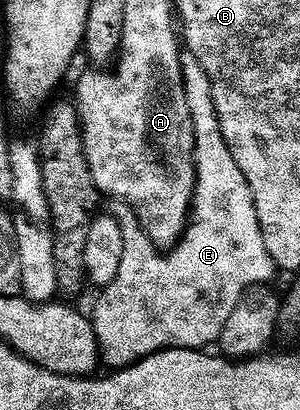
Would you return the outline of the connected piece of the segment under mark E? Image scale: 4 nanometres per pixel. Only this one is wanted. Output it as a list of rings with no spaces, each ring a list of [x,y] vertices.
[[[187,62],[182,69],[182,85],[188,103],[188,113],[192,117],[192,129],[194,130],[195,179],[191,194],[191,208],[188,222],[182,228],[173,246],[165,253],[160,254],[159,248],[142,231],[142,226],[138,224],[138,219],[134,216],[134,211],[130,207],[123,206],[121,208],[122,212],[117,212],[116,218],[120,225],[120,233],[124,237],[124,246],[120,253],[120,265],[116,269],[116,275],[112,277],[112,281],[97,292],[98,300],[94,303],[94,315],[92,314],[94,336],[98,339],[98,349],[101,358],[105,362],[107,359],[110,365],[132,363],[136,359],[141,359],[143,355],[151,355],[152,352],[161,351],[164,347],[196,347],[202,349],[207,346],[205,343],[213,344],[217,340],[224,321],[228,321],[228,313],[232,313],[232,309],[238,304],[238,300],[246,294],[248,289],[253,288],[255,285],[265,284],[262,282],[268,280],[273,273],[276,273],[274,262],[271,259],[271,255],[267,253],[267,246],[264,245],[264,237],[260,233],[260,221],[256,217],[256,205],[252,201],[252,189],[248,189],[248,181],[244,181],[244,173],[240,173],[236,161],[232,161],[230,147],[226,144],[224,137],[220,133],[220,125],[218,124],[214,102],[212,101],[212,89],[210,88],[210,82],[204,73],[204,69],[200,69],[200,65],[196,62]]]

